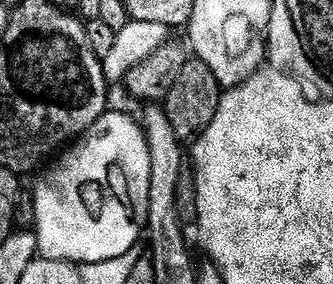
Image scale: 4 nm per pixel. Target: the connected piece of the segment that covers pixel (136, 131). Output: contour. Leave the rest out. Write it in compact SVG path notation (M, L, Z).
M106 110L89 128L88 135L78 139L69 150L70 152L38 182L37 189L33 192L33 216L37 219L35 235L38 253L47 260L68 260L70 262L89 264L103 262L111 258L119 258L120 255L127 254L132 248L137 248L139 244L137 239L140 236L142 239L143 229L146 227L146 220L148 218L148 190L151 185L151 154L148 152L148 142L145 141L142 125L136 119L133 121L131 117L124 116L121 112Z

